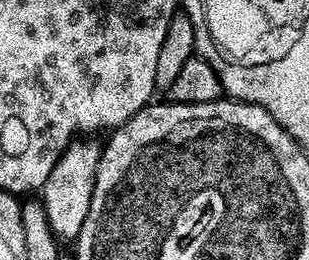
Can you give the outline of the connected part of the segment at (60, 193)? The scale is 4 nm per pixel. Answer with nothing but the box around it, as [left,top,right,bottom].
[40,141,104,244]

